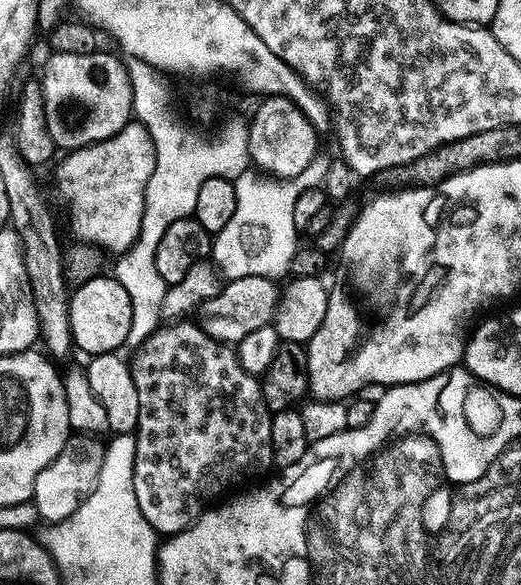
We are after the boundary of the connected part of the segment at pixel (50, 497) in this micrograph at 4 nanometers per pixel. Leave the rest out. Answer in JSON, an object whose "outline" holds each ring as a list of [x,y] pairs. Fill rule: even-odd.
{"outline":[[[71,437],[66,447],[47,467],[40,469],[34,486],[33,504],[38,510],[37,518],[43,524],[53,525],[72,517],[76,509],[92,493],[100,477],[103,446],[92,437]],[[44,521],[44,522],[43,522]]]}

